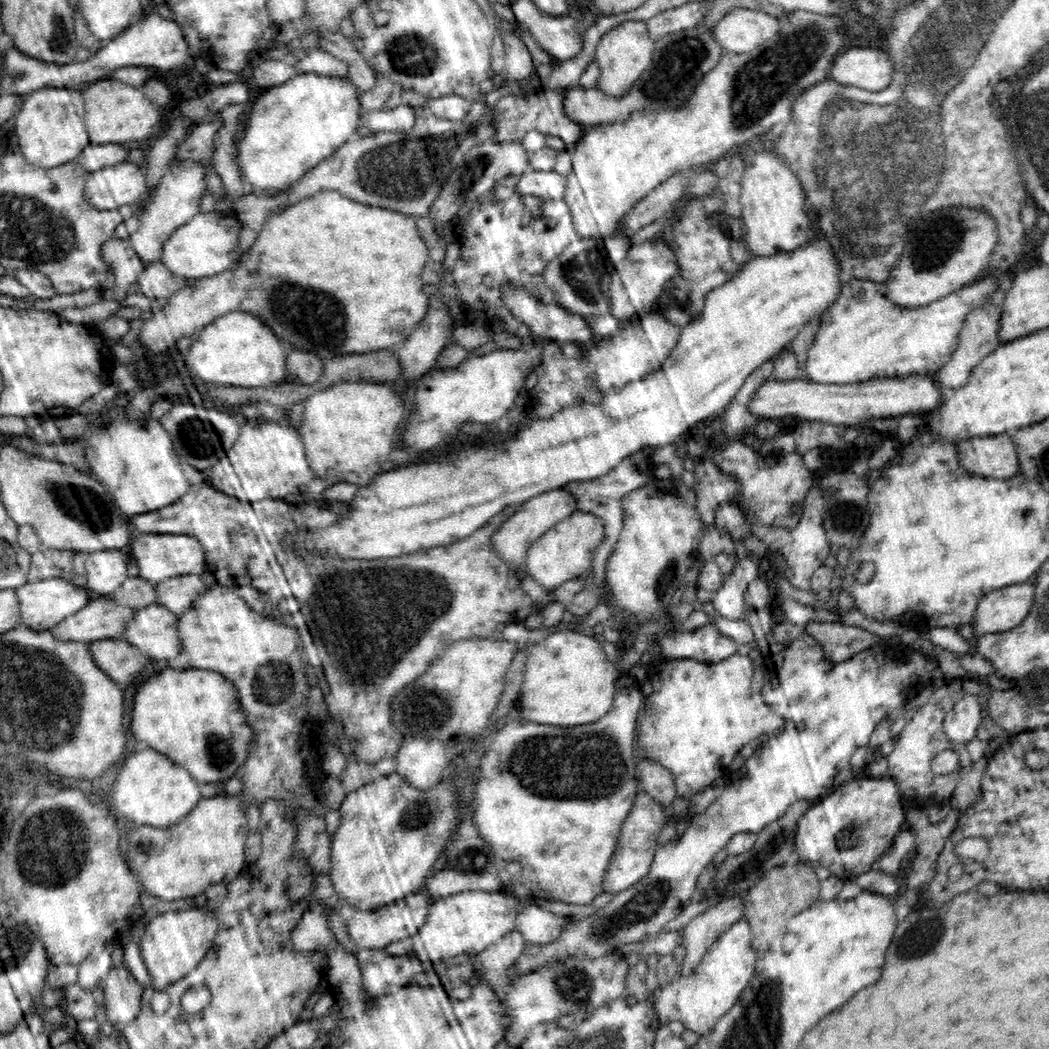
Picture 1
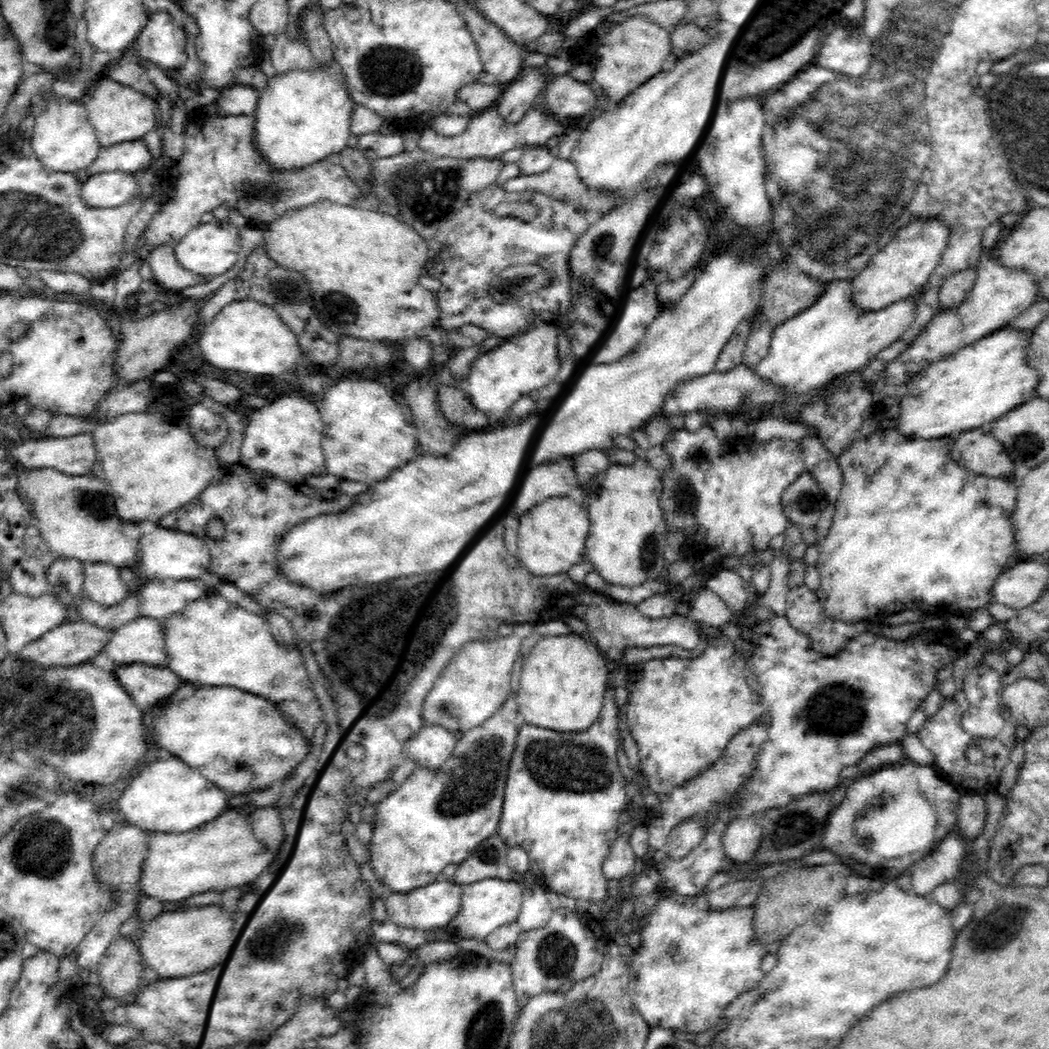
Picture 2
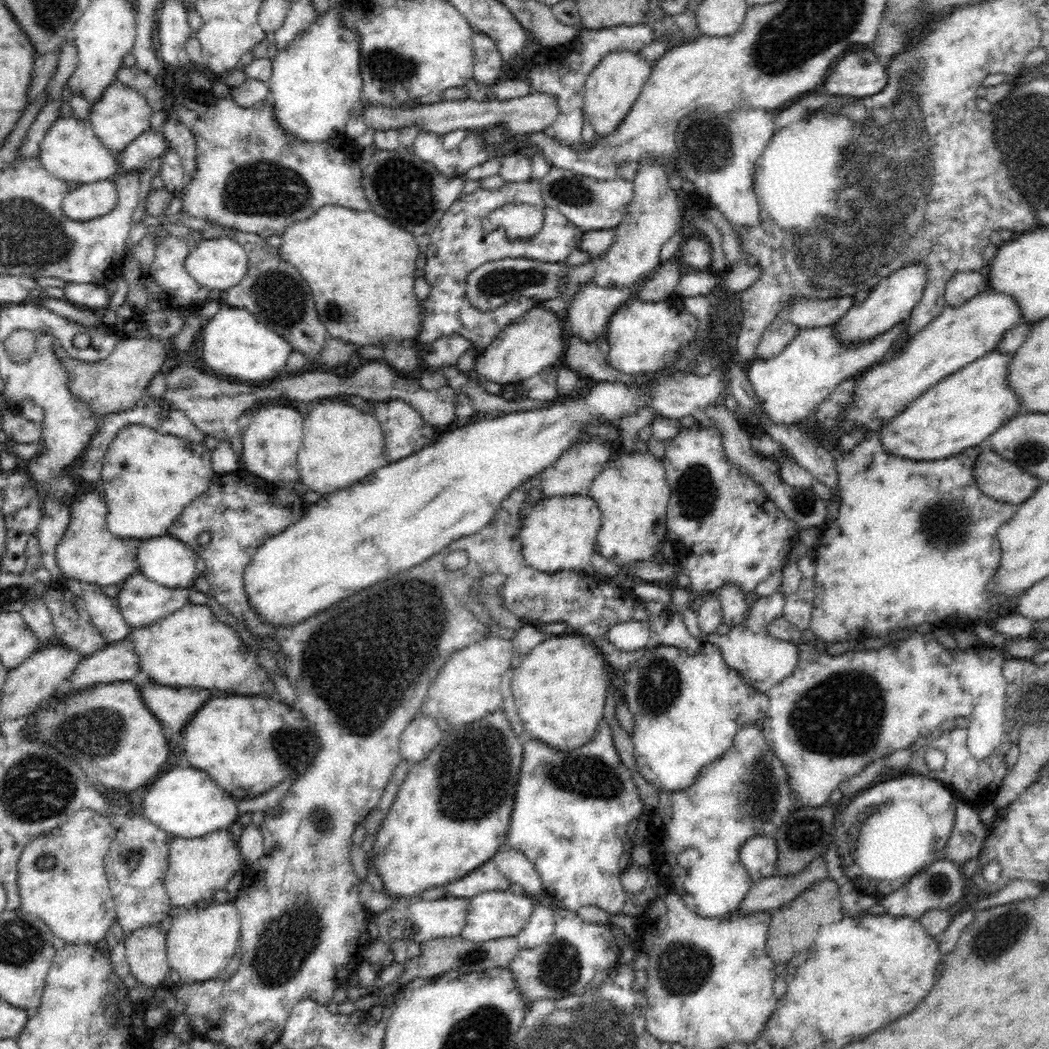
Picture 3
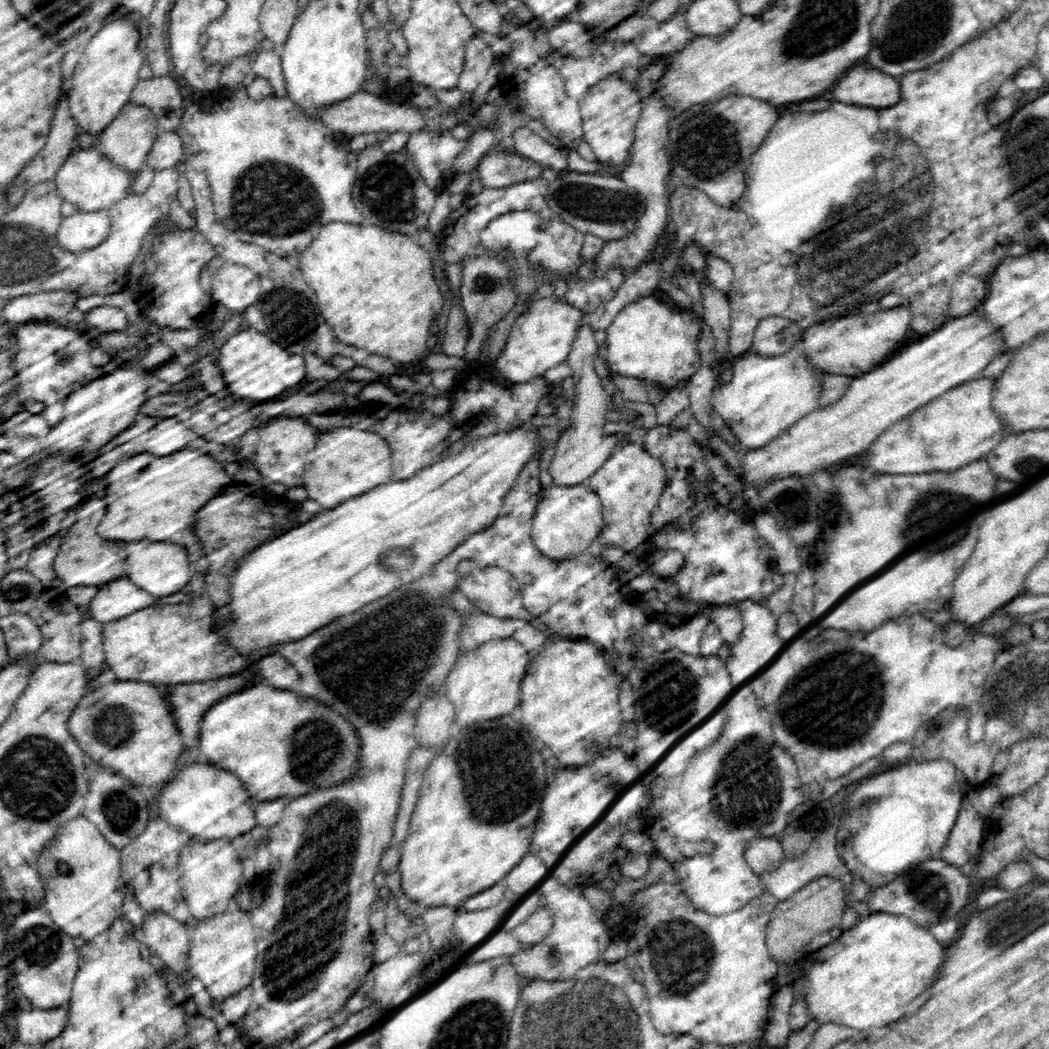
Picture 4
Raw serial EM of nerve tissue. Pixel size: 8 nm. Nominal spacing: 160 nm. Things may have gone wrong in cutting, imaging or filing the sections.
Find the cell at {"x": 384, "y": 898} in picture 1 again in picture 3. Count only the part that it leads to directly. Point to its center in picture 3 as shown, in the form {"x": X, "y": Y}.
{"x": 454, "y": 811}

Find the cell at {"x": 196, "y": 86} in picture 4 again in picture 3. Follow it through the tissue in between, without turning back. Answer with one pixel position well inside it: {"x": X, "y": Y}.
{"x": 174, "y": 24}

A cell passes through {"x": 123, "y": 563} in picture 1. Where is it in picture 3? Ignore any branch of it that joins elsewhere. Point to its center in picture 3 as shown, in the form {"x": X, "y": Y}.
{"x": 102, "y": 609}

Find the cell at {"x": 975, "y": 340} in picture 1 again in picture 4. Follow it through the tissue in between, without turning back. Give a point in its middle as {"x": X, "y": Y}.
{"x": 969, "y": 295}

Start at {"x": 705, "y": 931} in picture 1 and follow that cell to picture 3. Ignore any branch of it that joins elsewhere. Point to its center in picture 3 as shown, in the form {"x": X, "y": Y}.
{"x": 768, "y": 894}

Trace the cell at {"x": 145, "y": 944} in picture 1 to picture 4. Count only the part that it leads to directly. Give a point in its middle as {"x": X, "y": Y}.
{"x": 222, "y": 954}

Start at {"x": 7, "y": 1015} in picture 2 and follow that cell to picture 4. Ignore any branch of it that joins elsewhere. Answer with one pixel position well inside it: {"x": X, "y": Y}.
{"x": 123, "y": 1023}

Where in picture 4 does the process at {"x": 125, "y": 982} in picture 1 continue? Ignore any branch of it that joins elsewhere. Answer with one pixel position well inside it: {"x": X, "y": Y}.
{"x": 163, "y": 936}

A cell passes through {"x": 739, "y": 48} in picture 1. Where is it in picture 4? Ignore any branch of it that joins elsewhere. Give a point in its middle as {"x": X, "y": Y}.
{"x": 715, "y": 14}

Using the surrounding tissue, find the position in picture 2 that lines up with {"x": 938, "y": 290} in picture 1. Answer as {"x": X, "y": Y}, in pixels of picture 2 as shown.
{"x": 911, "y": 275}

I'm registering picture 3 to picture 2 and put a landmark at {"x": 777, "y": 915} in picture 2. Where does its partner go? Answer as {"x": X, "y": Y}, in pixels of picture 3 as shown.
{"x": 780, "y": 931}

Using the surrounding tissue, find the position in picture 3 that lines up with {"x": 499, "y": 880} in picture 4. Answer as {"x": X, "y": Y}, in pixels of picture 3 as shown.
{"x": 490, "y": 869}

